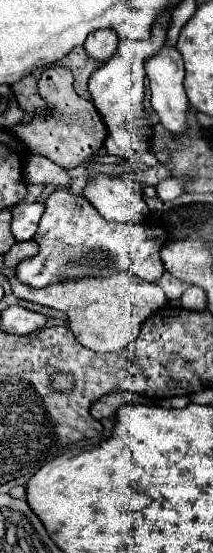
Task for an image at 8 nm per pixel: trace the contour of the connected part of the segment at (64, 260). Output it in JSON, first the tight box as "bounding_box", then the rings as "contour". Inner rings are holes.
{"bounding_box":[17,191,165,287],"contour":[[[55,191],[49,195],[35,241],[41,247],[39,255],[17,265],[17,279],[31,287],[45,287],[55,283],[55,279],[109,277],[119,271],[127,271],[155,283],[165,271],[159,257],[165,243],[165,231],[161,227],[153,223],[111,223],[103,219],[89,201],[75,197],[69,191]]]}

